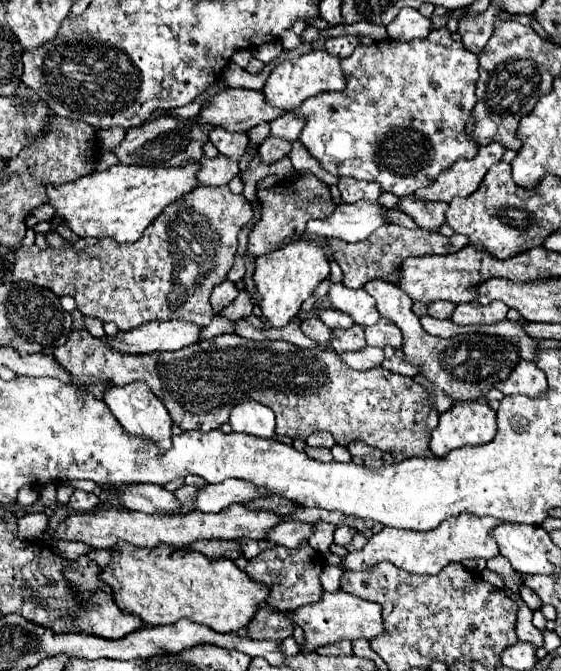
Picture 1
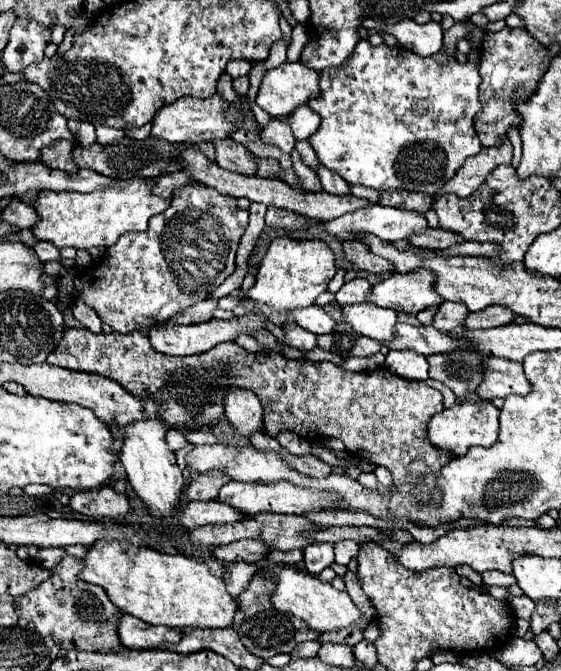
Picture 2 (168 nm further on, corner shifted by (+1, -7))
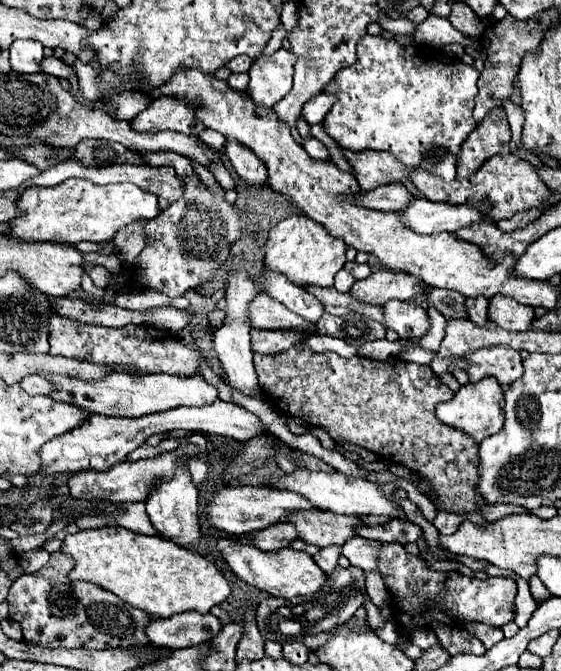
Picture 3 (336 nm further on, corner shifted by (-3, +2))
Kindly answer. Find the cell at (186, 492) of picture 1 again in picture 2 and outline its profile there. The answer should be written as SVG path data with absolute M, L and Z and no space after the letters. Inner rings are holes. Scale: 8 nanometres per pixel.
M220 470L198 474L186 488L186 498L188 500L214 500L216 494L220 492L220 486L224 486L226 482L230 482L230 478L228 474L220 474Z

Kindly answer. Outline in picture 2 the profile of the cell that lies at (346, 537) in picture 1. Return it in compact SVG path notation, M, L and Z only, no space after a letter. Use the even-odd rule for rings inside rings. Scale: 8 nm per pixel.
M342 540L338 544L334 544L336 548L336 562L348 566L348 562L358 554L358 544L354 540Z

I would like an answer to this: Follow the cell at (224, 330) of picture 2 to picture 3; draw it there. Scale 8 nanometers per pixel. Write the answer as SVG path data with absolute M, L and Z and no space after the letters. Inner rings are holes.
M258 293L248 305L250 325L254 329L296 329L304 333L316 333L316 325L290 313L280 301L266 293Z

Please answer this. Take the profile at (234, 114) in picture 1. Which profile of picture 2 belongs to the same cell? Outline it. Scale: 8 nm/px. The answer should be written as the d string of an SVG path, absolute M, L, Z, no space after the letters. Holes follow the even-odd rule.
M214 94L212 98L206 100L192 98L192 96L178 98L170 106L164 106L154 114L150 136L166 140L170 144L202 144L202 142L212 142L216 138L228 138L230 132L236 130L236 126L226 120L224 116L226 106L228 102L220 94Z

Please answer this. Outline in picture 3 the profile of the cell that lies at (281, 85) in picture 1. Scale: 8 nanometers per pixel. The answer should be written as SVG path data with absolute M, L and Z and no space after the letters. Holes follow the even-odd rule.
M278 49L274 55L258 57L252 63L252 69L248 71L248 91L256 105L274 107L284 95L288 95L292 89L292 67L296 59L294 53Z

